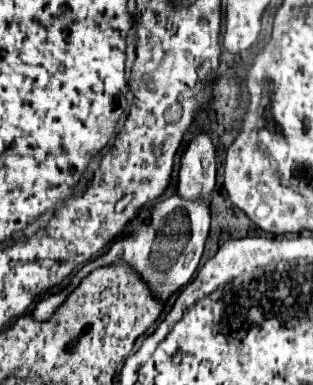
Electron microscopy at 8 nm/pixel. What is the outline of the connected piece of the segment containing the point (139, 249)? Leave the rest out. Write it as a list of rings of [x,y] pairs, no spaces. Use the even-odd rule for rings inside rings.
[[[174,191],[168,199],[164,199],[162,203],[156,203],[150,209],[150,221],[140,225],[140,227],[132,227],[128,231],[128,235],[122,235],[116,243],[112,243],[112,247],[102,253],[100,257],[96,257],[94,261],[88,261],[72,279],[66,287],[62,287],[60,291],[40,299],[34,307],[34,317],[38,321],[46,321],[54,309],[68,297],[68,293],[78,285],[78,281],[88,275],[90,271],[94,271],[96,267],[104,267],[116,261],[126,261],[130,263],[144,281],[148,281],[148,285],[156,291],[156,295],[160,299],[168,299],[172,293],[176,293],[180,287],[184,287],[202,257],[202,249],[208,237],[208,229],[210,229],[210,207],[206,201],[196,199],[196,201],[186,201],[178,195],[178,191]]]

